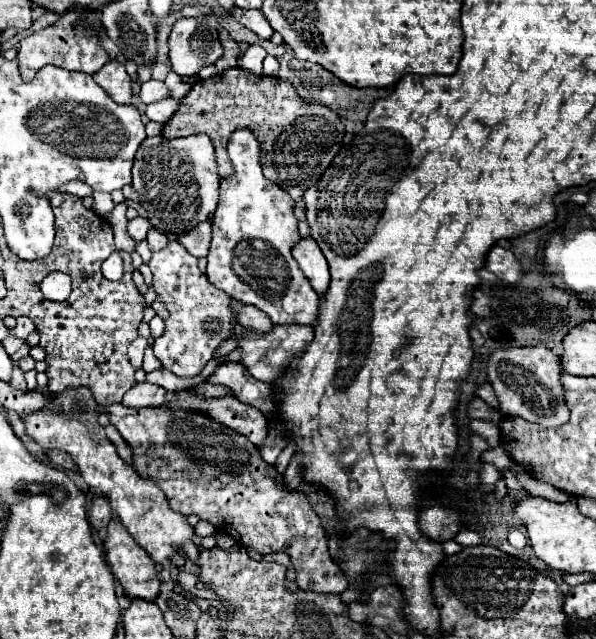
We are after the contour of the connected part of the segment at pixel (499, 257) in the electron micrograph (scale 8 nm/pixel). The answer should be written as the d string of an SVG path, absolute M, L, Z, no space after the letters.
M500 245L490 249L490 253L486 257L486 269L510 285L518 283L518 279L522 277L522 267L520 267L518 259L512 255L512 251L508 251Z

